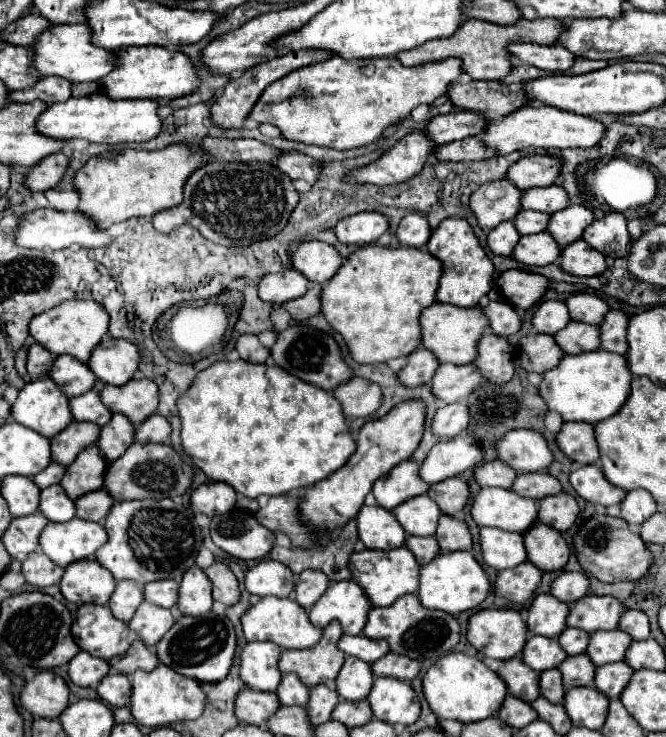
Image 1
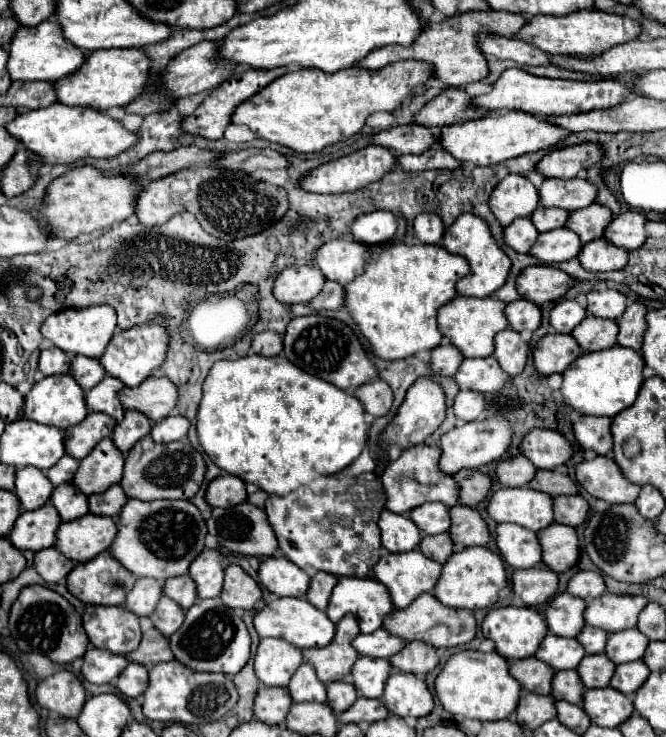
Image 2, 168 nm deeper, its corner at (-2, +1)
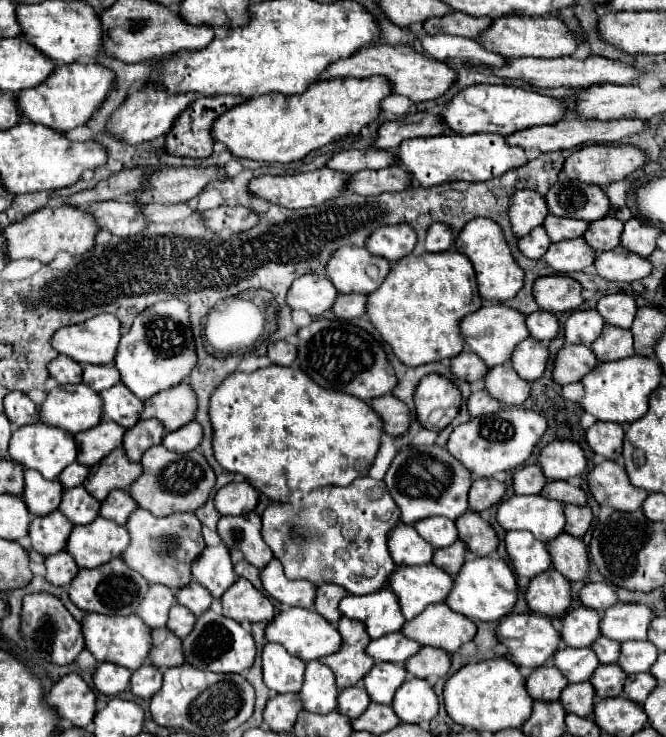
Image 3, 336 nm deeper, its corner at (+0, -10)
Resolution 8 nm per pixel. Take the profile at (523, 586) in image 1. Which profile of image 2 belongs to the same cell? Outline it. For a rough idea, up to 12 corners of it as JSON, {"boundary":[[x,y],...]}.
{"boundary":[[543,562],[515,570],[513,592],[541,606],[553,598],[557,574]]}

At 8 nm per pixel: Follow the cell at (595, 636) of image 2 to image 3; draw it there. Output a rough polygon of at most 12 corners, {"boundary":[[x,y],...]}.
{"boundary":[[599,637],[593,651],[601,663],[617,663],[621,645]]}

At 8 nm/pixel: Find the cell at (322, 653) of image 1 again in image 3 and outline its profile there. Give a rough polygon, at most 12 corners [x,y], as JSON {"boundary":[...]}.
{"boundary":[[341,617],[343,647],[323,657],[337,685],[357,685],[373,667],[361,621]]}

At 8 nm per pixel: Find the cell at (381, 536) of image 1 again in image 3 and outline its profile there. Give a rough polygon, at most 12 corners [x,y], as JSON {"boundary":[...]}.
{"boundary":[[399,523],[389,535],[397,565],[431,563],[435,549],[413,525]]}

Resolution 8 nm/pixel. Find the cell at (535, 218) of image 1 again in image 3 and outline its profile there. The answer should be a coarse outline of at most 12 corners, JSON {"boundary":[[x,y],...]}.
{"boundary":[[547,215],[543,227],[557,243],[583,237],[589,223]]}

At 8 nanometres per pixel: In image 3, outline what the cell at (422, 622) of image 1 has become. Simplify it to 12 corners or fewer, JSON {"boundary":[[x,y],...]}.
{"boundary":[[433,603],[401,631],[455,653],[477,627],[447,603]]}

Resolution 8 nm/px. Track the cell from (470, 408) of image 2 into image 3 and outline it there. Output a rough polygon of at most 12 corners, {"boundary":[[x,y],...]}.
{"boundary":[[485,389],[473,391],[467,409],[471,417],[495,413],[501,403]]}

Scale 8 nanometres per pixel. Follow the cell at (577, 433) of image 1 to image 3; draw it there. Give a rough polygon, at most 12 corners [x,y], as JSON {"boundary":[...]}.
{"boundary":[[597,421],[587,429],[591,449],[613,461],[621,457],[625,431]]}

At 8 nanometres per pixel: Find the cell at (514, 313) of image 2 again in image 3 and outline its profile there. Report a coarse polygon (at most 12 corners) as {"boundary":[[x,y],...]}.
{"boundary":[[549,311],[527,315],[531,337],[551,341],[559,335],[559,317]]}

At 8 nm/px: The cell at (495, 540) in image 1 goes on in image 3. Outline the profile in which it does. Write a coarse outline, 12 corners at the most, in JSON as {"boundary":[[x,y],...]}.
{"boundary":[[509,531],[507,553],[519,577],[551,567],[543,541],[529,531]]}

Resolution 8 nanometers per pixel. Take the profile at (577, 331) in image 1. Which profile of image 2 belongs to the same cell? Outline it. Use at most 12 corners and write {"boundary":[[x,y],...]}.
{"boundary":[[585,318],[571,336],[583,352],[617,344],[617,322]]}

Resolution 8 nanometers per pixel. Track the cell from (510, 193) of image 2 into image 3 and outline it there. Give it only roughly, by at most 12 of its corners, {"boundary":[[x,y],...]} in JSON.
{"boundary":[[537,191],[513,195],[509,219],[517,237],[543,225],[549,207]]}

